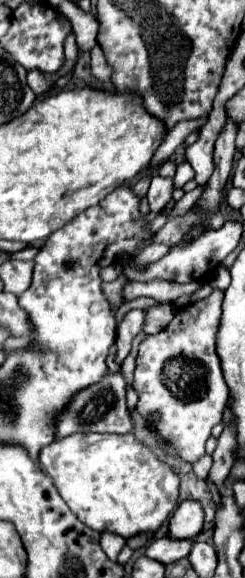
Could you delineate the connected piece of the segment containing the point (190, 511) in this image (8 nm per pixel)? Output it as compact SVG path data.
M195 500L179 504L169 522L169 536L173 538L195 538L203 528L203 508Z

